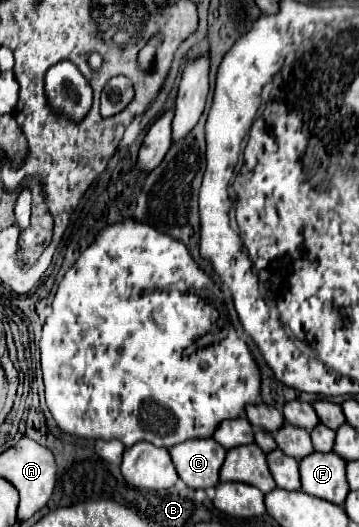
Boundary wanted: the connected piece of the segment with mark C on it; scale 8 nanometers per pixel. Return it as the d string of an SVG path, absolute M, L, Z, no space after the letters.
M199 438L169 448L179 478L189 488L213 488L219 482L219 468L225 448L213 438Z

